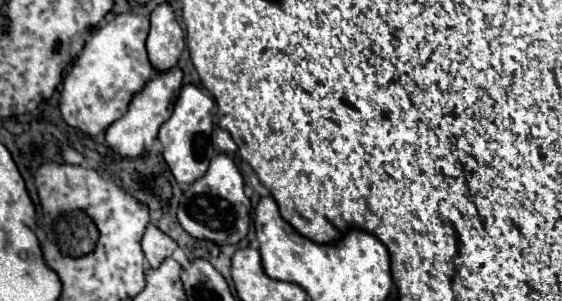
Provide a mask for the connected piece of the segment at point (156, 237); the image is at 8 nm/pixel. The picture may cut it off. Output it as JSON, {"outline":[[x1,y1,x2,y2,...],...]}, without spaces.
{"outline":[[155,225,147,227,141,245,143,245,147,265,151,269,157,269,161,265,161,261,171,257,171,253,177,249,177,243,171,237,167,237,165,233,161,233]]}

